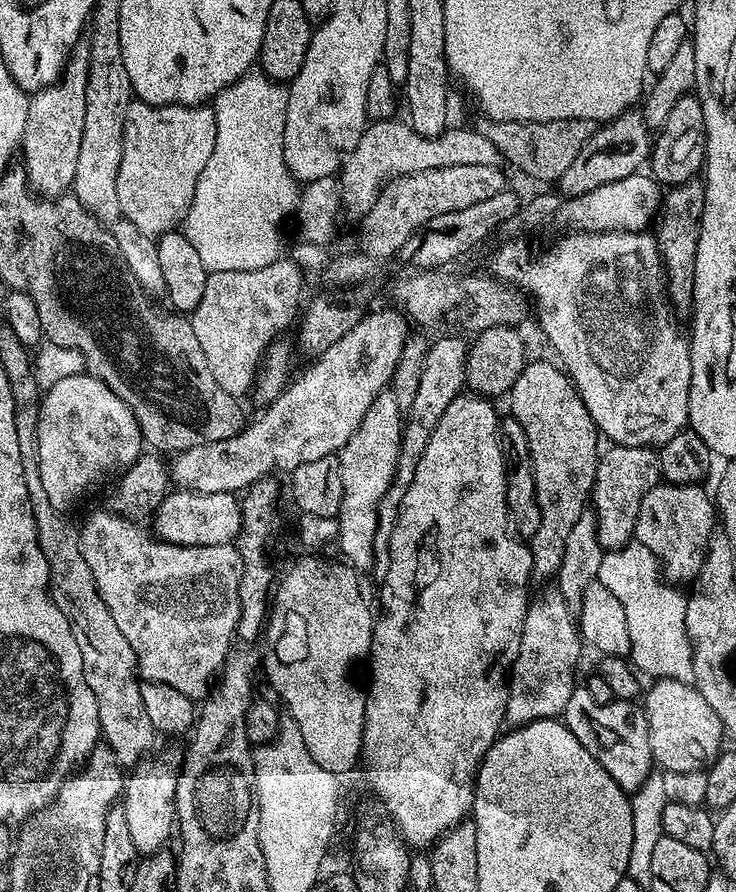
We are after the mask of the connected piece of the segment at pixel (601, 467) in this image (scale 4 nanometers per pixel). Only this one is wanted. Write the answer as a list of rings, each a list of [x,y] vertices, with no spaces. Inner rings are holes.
[[[617,444],[609,449],[605,456],[603,453],[597,459],[596,481],[590,493],[590,504],[595,511],[598,526],[598,542],[605,550],[633,543],[642,498],[646,498],[649,490],[662,480],[660,458],[655,447]]]

